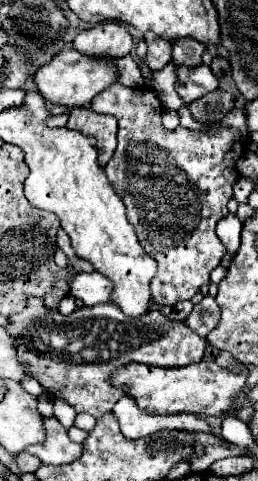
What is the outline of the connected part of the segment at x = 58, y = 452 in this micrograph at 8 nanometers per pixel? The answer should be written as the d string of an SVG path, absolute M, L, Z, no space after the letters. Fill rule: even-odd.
M44 419L46 425L46 441L42 445L28 447L28 453L36 455L42 463L48 465L68 465L76 459L80 459L84 445L72 443L68 437L68 431L62 427L58 419Z

